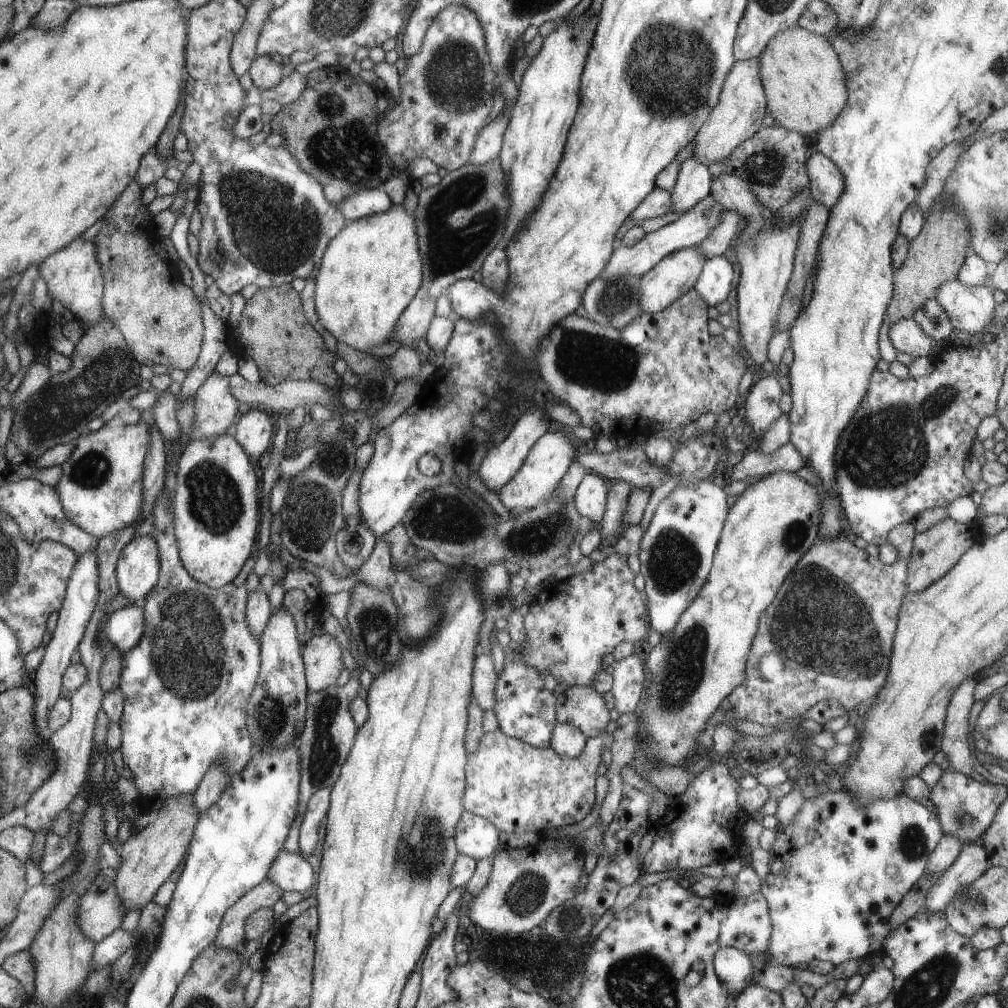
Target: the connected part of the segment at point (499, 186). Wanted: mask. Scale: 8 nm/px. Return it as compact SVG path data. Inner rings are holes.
M493 158L485 164L469 164L466 163L456 171L447 171L447 174L441 178L439 184L431 186L431 188L422 189L417 195L417 206L411 216L415 218L416 222L416 236L419 238L420 247L422 249L422 259L423 259L423 279L420 283L420 289L416 293L416 296L412 299L412 303L405 308L404 313L400 316L400 320L397 323L396 330L392 332L392 336L387 341L399 342L400 346L407 346L411 348L422 347L420 339L426 336L428 333L429 324L434 316L435 303L437 298L445 293L447 289L456 283L457 280L472 278L474 272L480 271L484 265L484 261L492 253L492 249L500 244L501 232L504 232L505 216L508 215L509 200L508 200L508 180L504 174L504 170L501 169L499 158Z

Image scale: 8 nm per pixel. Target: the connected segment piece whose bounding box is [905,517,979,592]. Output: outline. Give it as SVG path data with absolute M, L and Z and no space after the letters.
M943 518L931 528L916 533L907 564L905 586L909 592L919 592L928 588L935 580L942 578L949 568L979 539L978 526L974 522L959 524L951 518Z

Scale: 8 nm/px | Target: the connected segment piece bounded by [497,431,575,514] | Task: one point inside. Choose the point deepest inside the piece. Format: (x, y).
(550, 457)

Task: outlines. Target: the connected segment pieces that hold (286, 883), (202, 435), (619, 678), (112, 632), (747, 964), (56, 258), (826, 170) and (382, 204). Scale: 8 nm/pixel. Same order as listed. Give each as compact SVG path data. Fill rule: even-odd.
M281 852L270 868L266 880L275 882L283 892L304 893L316 882L309 862L299 853Z
M211 372L193 396L193 415L188 442L225 436L227 426L233 424L237 402L232 396L231 382L227 376Z
M629 654L613 664L613 682L609 691L613 709L619 715L636 712L644 691L644 675L644 662L637 654Z
M136 604L123 606L111 613L102 624L102 637L121 654L130 651L144 635L144 612Z
M721 947L712 961L715 972L721 981L729 986L729 992L741 993L751 985L751 976L755 975L755 966L749 956L732 947Z
M77 236L69 247L55 252L45 260L41 266L42 277L46 281L48 290L74 315L74 319L80 321L85 331L87 327L95 326L101 316L104 316L104 288L103 270L97 257L97 248L93 240L84 240Z
M821 152L811 154L806 161L809 195L812 201L827 209L840 202L845 190L844 173Z
M375 188L353 192L353 194L345 196L345 200L336 206L344 214L348 223L365 216L371 216L371 214L381 214L387 208L391 208L393 204L382 188Z

